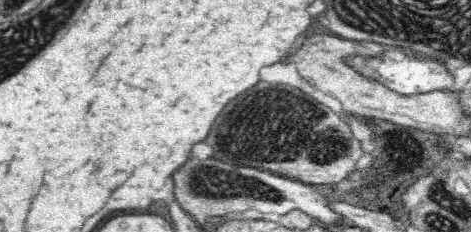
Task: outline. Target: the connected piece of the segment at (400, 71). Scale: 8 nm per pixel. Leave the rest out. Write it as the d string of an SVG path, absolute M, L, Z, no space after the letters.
M349 57L347 62L363 72L365 76L377 77L381 79L387 87L399 91L399 93L405 93L405 95L411 95L411 93L417 93L417 91L431 91L431 89L452 89L454 80L451 75L451 71L447 73L443 69L441 63L437 61L417 61L417 59L403 59L401 63L399 61L391 61L391 59L385 59L385 61L371 61L369 65L363 65L365 61L361 57Z

